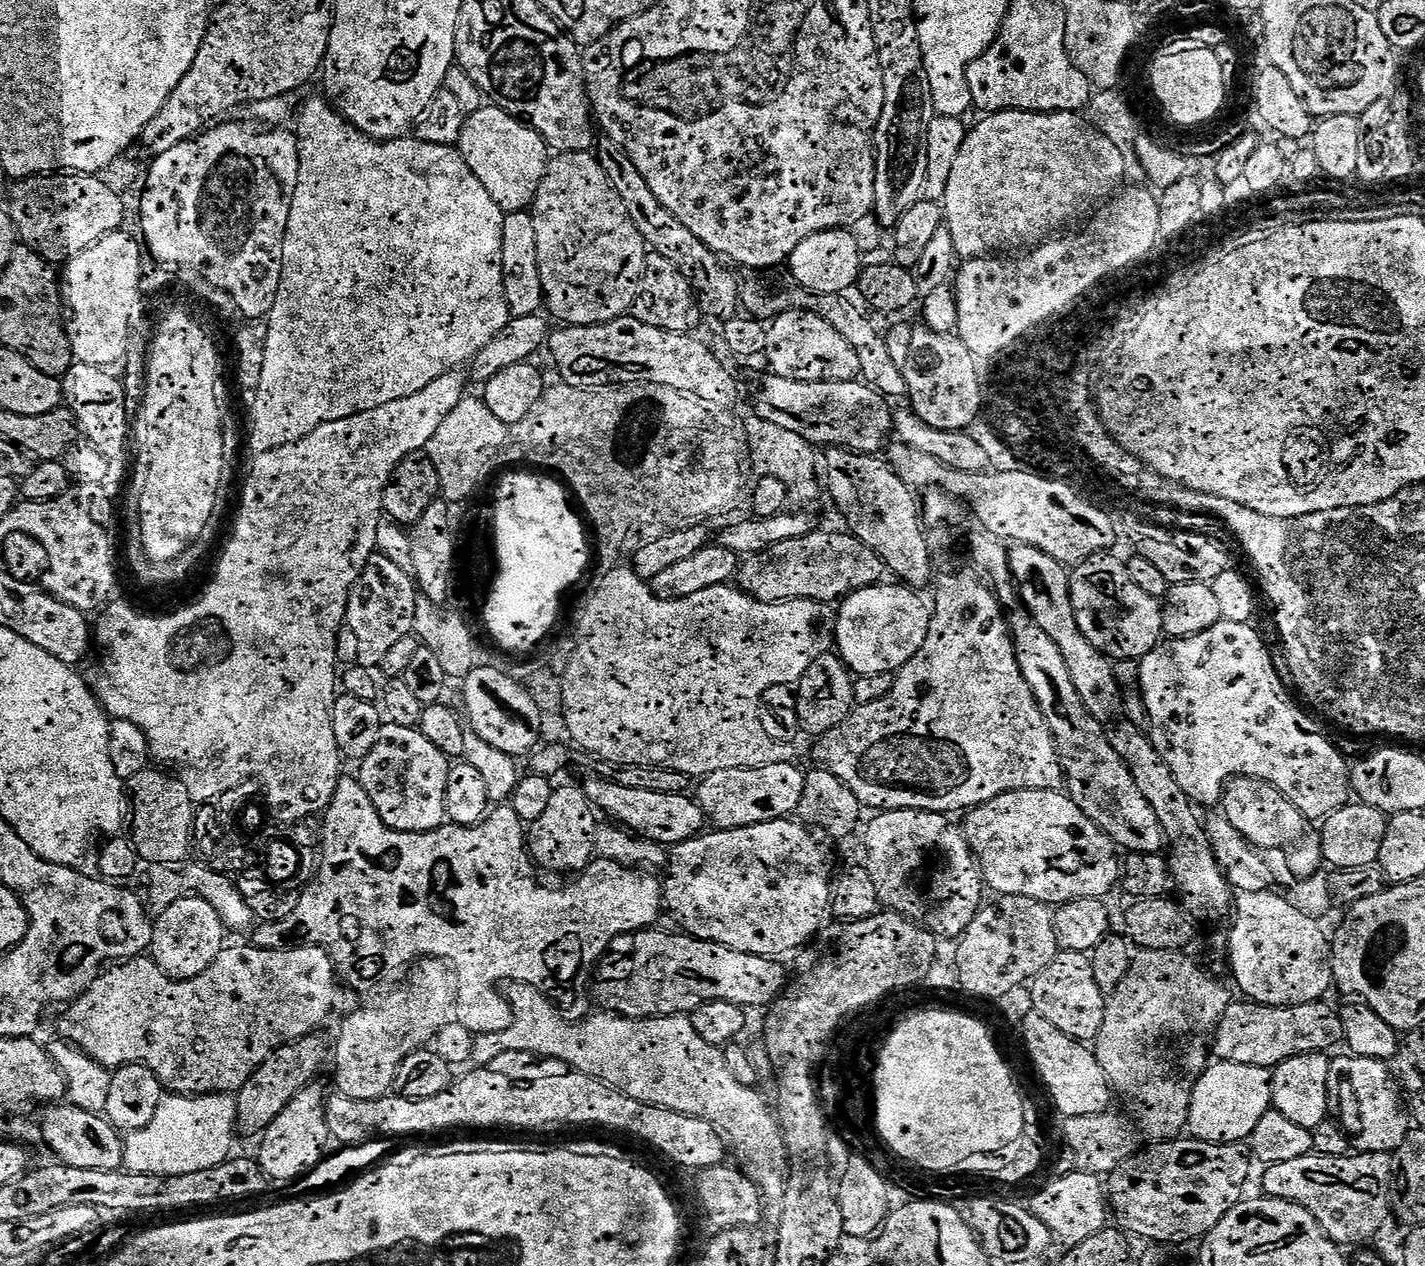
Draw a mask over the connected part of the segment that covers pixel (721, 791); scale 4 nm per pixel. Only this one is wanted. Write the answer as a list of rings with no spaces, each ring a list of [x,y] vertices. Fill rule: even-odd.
[[[795,763],[771,764],[757,768],[739,768],[738,770],[718,770],[714,774],[703,777],[699,781],[700,789],[695,789],[694,796],[701,810],[709,821],[712,820],[717,829],[745,828],[771,820],[782,820],[791,817],[799,809],[805,773],[796,769]]]

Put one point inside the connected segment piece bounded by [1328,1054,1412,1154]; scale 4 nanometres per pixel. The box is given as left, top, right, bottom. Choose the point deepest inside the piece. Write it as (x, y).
(1374, 1089)

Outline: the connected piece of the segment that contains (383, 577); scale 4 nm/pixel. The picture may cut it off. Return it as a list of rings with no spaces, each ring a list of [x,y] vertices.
[[[373,554],[366,562],[358,582],[350,590],[348,599],[347,631],[352,631],[356,643],[355,663],[371,670],[379,669],[387,652],[407,636],[413,635],[414,610],[418,599],[418,589],[413,577],[394,566],[390,558]]]

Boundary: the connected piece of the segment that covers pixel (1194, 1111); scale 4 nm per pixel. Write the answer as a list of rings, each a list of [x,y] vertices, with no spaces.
[[[1213,1063],[1195,1077],[1187,1131],[1202,1142],[1238,1144],[1251,1137],[1263,1116],[1273,1107],[1272,1075],[1266,1068]]]

